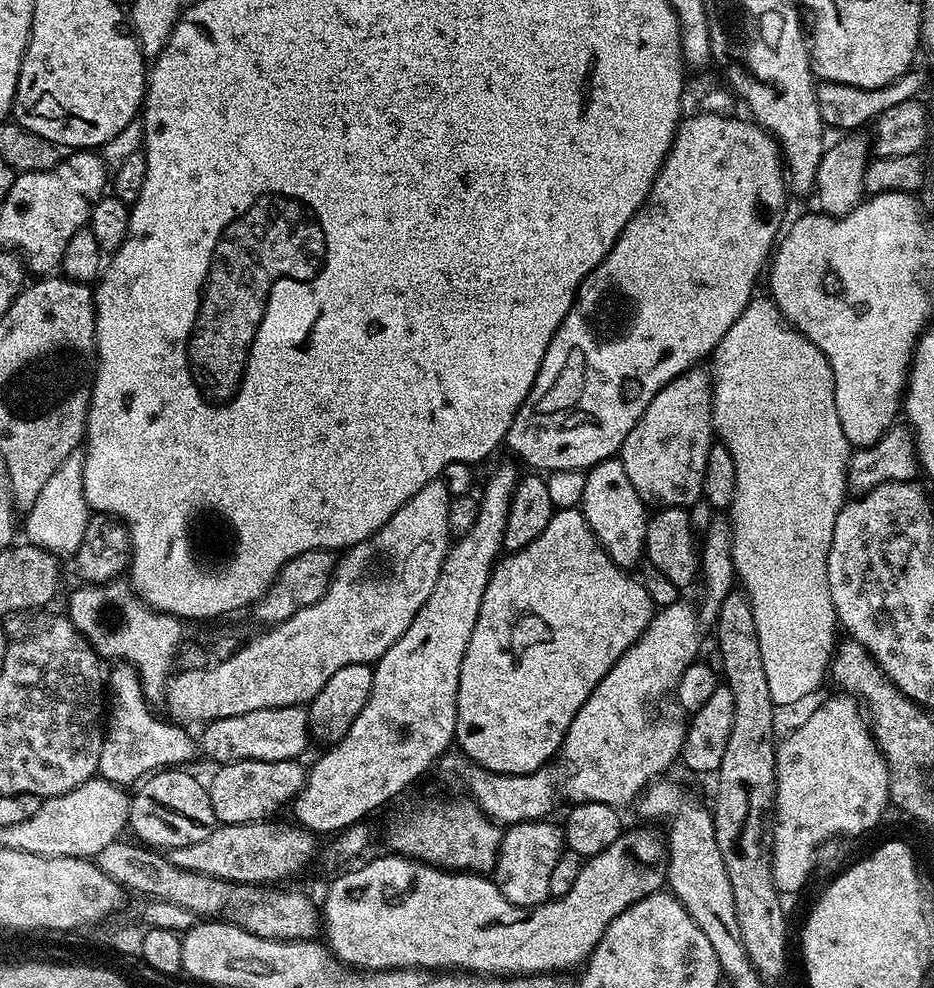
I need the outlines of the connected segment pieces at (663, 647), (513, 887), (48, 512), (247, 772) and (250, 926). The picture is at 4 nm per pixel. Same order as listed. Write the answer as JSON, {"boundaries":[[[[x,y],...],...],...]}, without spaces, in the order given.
{"boundaries":[[[[687,602],[678,604],[666,604],[657,611],[650,623],[648,629],[638,637],[637,640],[631,641],[625,647],[622,658],[618,658],[618,662],[614,662],[614,666],[606,674],[606,678],[602,678],[602,682],[598,682],[598,686],[594,686],[594,690],[590,694],[590,698],[586,698],[586,702],[582,706],[582,710],[578,710],[578,714],[574,714],[574,722],[570,722],[568,733],[564,735],[564,743],[560,745],[558,753],[559,759],[564,759],[564,788],[562,784],[562,796],[568,799],[572,804],[581,804],[582,802],[602,802],[608,804],[611,808],[617,810],[623,809],[623,804],[639,801],[641,792],[652,783],[653,780],[659,780],[665,775],[664,772],[672,763],[681,759],[684,751],[684,733],[686,731],[685,721],[682,719],[675,720],[672,716],[659,716],[652,709],[652,704],[656,704],[664,695],[675,693],[676,685],[680,683],[682,674],[694,661],[700,652],[700,616],[691,608]]],[[[548,818],[527,820],[521,824],[509,824],[503,829],[494,879],[498,890],[502,890],[505,898],[519,908],[533,908],[550,897],[550,874],[566,850],[563,827],[550,821]]],[[[77,450],[54,470],[54,475],[42,486],[42,494],[34,502],[32,508],[27,509],[22,520],[22,532],[25,532],[27,543],[45,548],[47,552],[53,552],[58,558],[75,557],[76,552],[82,546],[90,509],[86,502],[86,494],[82,486],[82,470],[84,469],[83,451]]],[[[299,759],[295,760],[283,760],[282,762],[262,762],[261,760],[235,760],[229,764],[219,765],[215,769],[216,773],[212,776],[212,781],[209,779],[207,781],[206,787],[208,793],[210,794],[210,806],[214,806],[214,814],[216,815],[217,821],[220,824],[254,824],[257,822],[267,821],[269,818],[275,817],[272,816],[280,807],[291,805],[292,801],[296,799],[296,795],[301,792],[304,788],[304,782],[306,779],[306,768],[305,765],[300,765],[301,761]]],[[[127,839],[115,840],[102,854],[94,858],[104,874],[114,878],[129,893],[141,892],[144,898],[174,902],[186,906],[198,918],[223,917],[227,923],[237,924],[258,938],[271,940],[310,940],[322,928],[322,912],[304,892],[282,892],[276,886],[235,884],[229,880],[210,878],[204,874],[182,870],[174,866],[167,855],[139,842],[127,844]]]]}

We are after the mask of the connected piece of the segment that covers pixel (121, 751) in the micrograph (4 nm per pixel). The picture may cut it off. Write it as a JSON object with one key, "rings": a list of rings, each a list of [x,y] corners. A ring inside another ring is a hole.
{"rings":[[[117,663],[113,672],[109,671],[106,676],[106,727],[104,728],[104,741],[102,742],[102,754],[98,758],[99,779],[109,780],[112,784],[121,786],[135,785],[143,781],[154,772],[167,770],[173,766],[188,766],[188,763],[198,756],[198,744],[187,732],[187,727],[167,719],[159,720],[151,712],[150,702],[144,697],[144,683],[140,680],[135,668],[131,664]]]}

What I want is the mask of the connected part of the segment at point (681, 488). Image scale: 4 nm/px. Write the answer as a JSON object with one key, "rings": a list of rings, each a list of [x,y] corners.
{"rings":[[[703,367],[689,368],[678,378],[674,378],[665,388],[658,390],[646,406],[642,418],[626,434],[622,442],[618,459],[626,470],[626,478],[630,478],[630,486],[638,490],[645,505],[660,508],[687,509],[688,504],[698,501],[704,494],[704,475],[708,465],[708,455],[714,443],[714,429],[712,426],[712,386],[713,379]]]}

